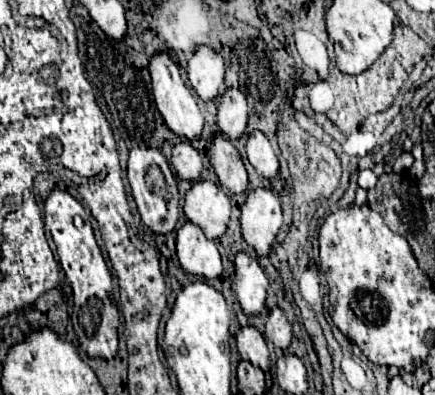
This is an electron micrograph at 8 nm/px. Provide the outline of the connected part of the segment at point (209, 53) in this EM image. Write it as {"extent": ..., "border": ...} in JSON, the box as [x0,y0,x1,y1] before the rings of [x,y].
{"extent":[187,46,225,100],"border":[[[199,46],[187,64],[187,78],[201,100],[215,100],[225,78],[223,58],[213,48]]]}

